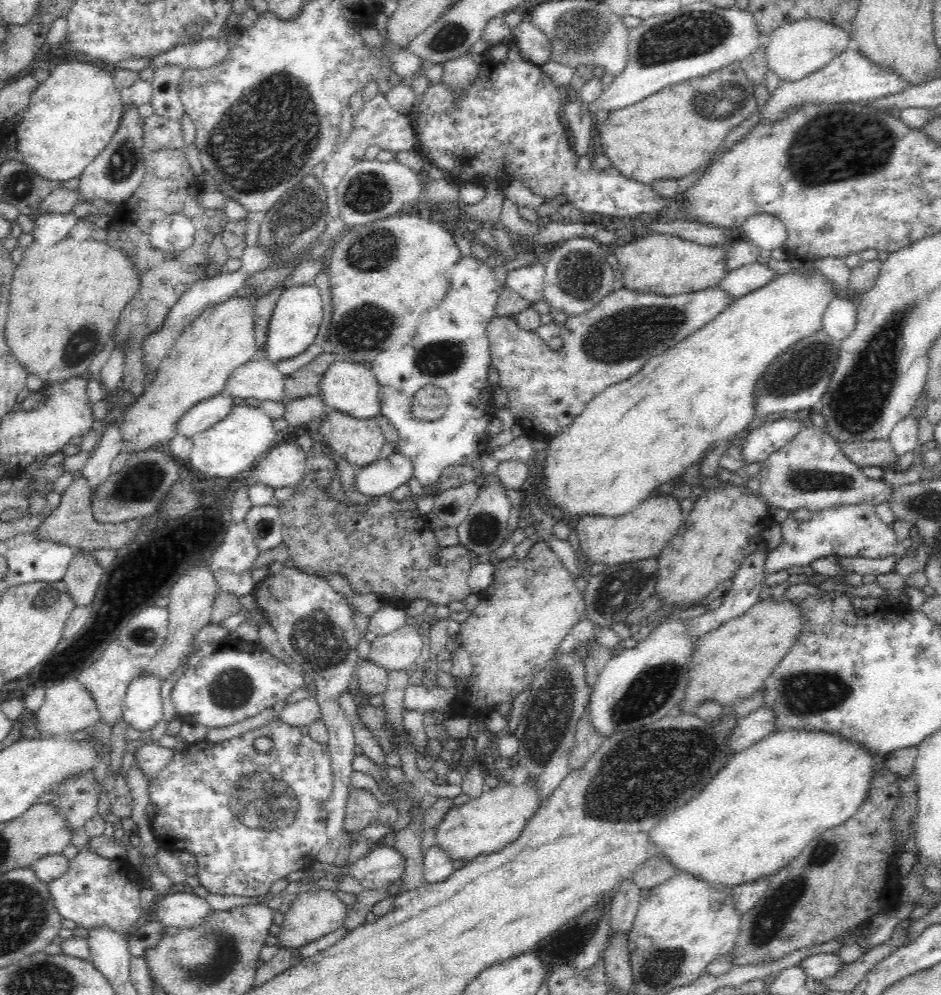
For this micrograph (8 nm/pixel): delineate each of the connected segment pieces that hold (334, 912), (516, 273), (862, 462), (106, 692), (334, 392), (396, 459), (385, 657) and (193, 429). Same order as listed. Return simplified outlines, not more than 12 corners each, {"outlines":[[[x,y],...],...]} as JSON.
{"outlines":[[[332,890],[291,903],[276,937],[298,948],[342,928],[349,908]],[[544,261],[507,272],[505,286],[531,303],[543,298]],[[886,440],[840,442],[841,451],[860,467],[896,466]],[[114,640],[76,678],[90,691],[100,721],[123,718],[137,658]],[[356,362],[330,364],[318,398],[356,419],[382,410],[378,380]],[[401,452],[356,469],[366,497],[388,495],[413,477]],[[408,623],[371,643],[367,660],[387,671],[415,668],[426,642]],[[221,393],[182,415],[176,435],[194,437],[234,410]]]}

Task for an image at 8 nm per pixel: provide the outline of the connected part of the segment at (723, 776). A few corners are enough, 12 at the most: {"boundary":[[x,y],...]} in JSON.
{"boundary":[[776,730],[650,836],[712,886],[854,816],[880,760]]}

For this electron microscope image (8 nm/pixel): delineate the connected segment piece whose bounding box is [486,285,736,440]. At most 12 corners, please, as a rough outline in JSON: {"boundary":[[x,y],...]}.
{"boundary":[[611,291],[548,347],[486,330],[516,430],[550,440],[734,299]]}

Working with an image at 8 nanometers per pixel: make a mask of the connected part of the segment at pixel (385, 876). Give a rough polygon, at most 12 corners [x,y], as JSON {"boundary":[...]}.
{"boundary":[[379,844],[340,874],[366,890],[386,889],[404,873],[404,856]]}

